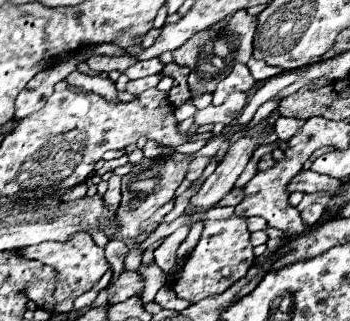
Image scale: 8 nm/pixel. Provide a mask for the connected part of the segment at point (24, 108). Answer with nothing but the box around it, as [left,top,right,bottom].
[16,57,78,118]

